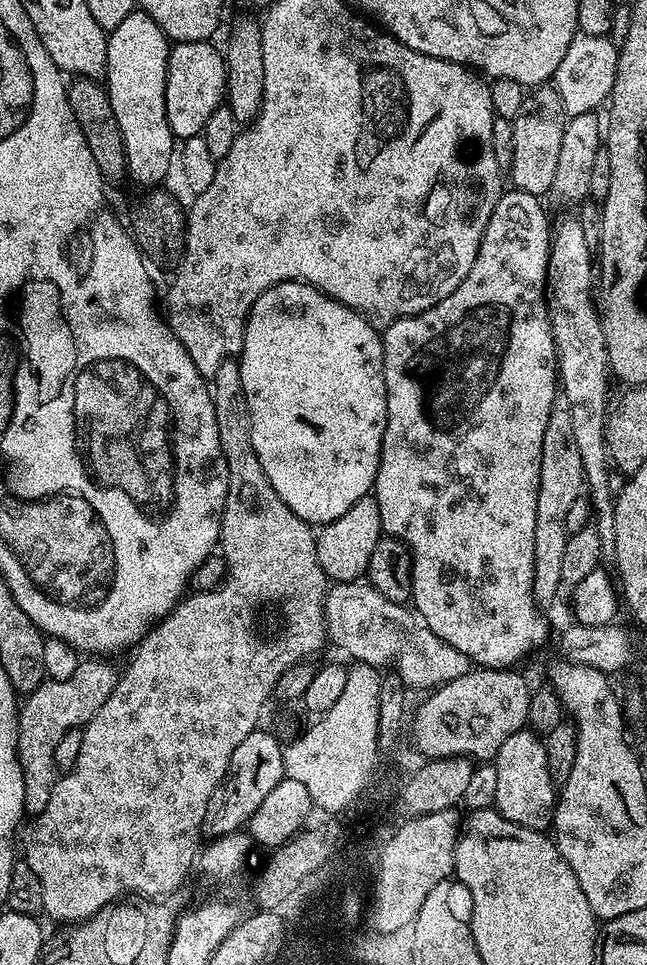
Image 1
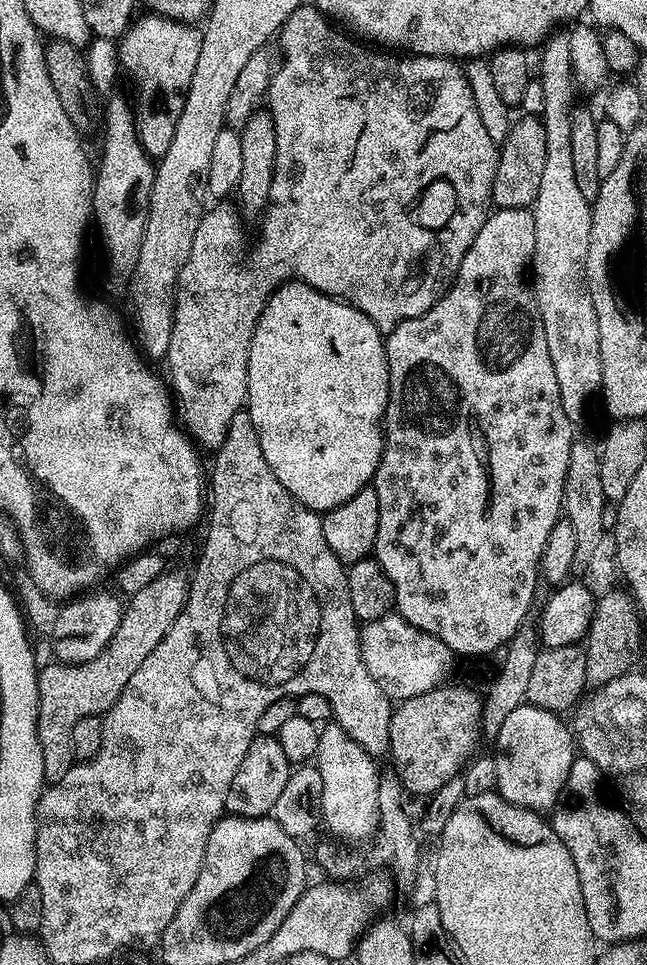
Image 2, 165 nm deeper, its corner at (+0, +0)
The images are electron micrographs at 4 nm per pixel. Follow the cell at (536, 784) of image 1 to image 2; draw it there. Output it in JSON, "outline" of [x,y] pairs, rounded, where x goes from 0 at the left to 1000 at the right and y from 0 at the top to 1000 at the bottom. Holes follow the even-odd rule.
{"outline":[[[811,727],[801,732],[801,736],[794,736],[784,742],[782,748],[776,748],[776,756],[770,756],[764,765],[767,771],[764,779],[770,794],[767,821],[776,827],[782,827],[782,831],[836,844],[852,842],[853,838],[867,832],[881,794],[893,785],[893,775],[887,770],[886,755],[879,751],[876,754],[866,746],[870,745],[861,739],[845,738]]]}

